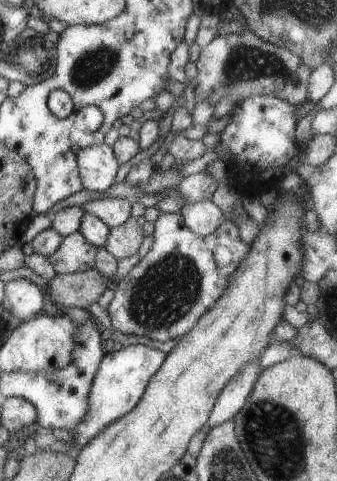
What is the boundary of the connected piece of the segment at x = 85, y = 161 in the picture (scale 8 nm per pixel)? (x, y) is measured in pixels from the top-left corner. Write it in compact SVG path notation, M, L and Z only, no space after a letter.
M104 142L81 149L76 163L84 189L91 192L103 192L115 182L117 160L115 160L113 149Z

